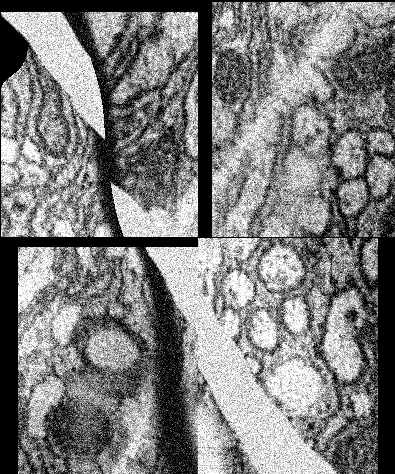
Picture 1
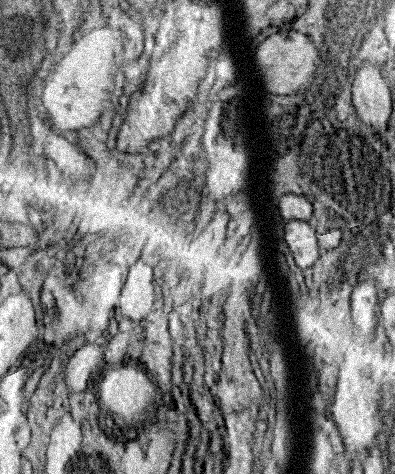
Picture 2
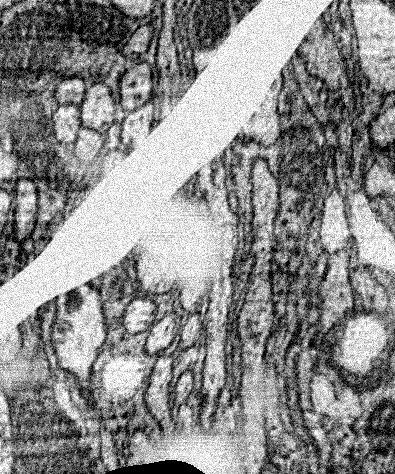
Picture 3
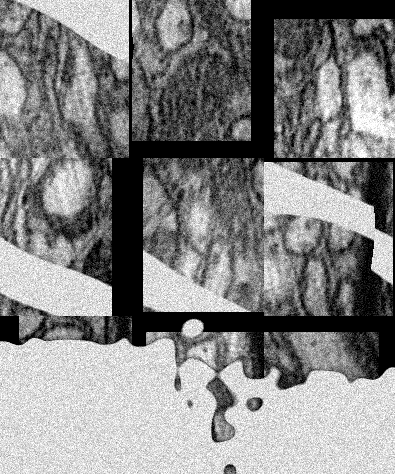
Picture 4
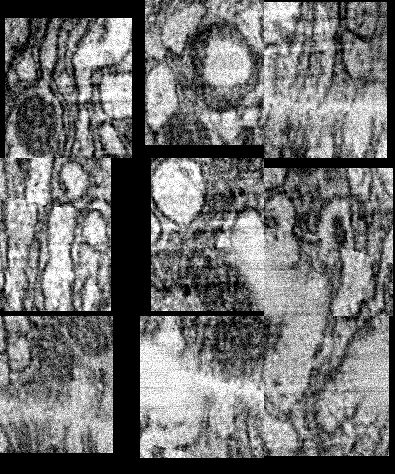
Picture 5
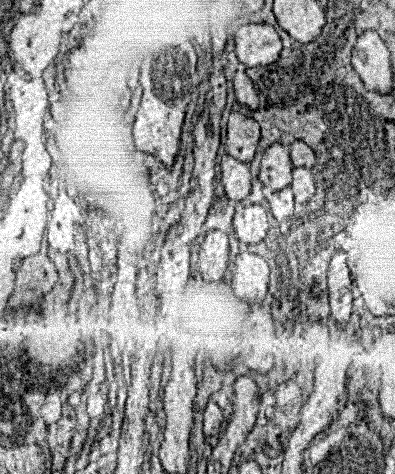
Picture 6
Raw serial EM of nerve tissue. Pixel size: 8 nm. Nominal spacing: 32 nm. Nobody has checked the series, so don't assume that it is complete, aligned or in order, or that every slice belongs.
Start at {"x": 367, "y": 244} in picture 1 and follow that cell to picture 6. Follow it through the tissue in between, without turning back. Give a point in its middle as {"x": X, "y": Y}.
{"x": 339, "y": 290}

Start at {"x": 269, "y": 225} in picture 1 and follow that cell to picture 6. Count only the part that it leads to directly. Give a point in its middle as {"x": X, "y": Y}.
{"x": 213, "y": 259}

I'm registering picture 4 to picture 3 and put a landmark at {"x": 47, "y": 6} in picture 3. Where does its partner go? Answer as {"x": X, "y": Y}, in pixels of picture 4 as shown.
{"x": 212, "y": 48}

